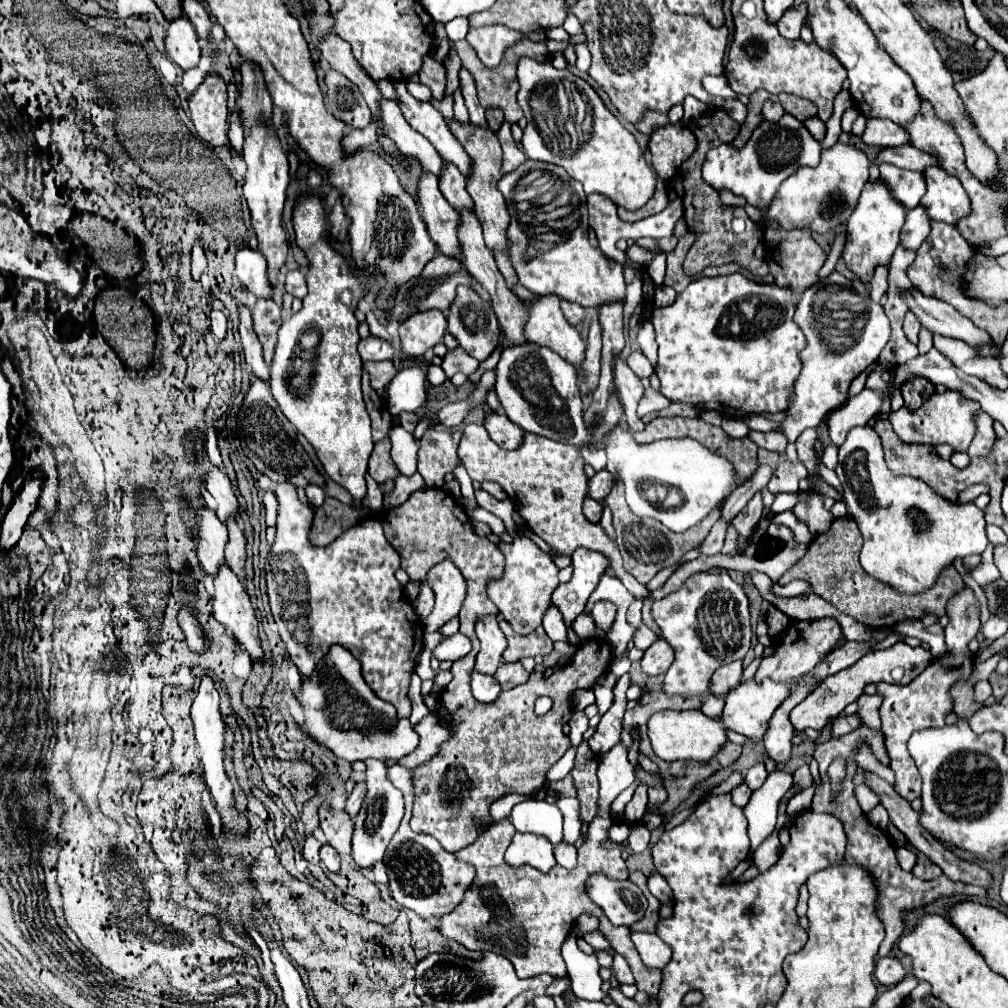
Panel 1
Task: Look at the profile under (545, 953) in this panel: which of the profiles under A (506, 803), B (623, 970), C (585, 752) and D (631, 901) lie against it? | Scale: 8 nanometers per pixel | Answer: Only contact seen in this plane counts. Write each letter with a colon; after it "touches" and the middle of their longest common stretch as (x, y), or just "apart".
A: touches (501, 819)
B: touches (627, 964)
C: touches (598, 790)
D: touches (598, 904)

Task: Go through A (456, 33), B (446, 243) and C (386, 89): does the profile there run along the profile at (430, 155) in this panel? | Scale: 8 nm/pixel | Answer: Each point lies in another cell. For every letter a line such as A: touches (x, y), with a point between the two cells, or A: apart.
A: apart
B: touches (432, 173)
C: touches (392, 101)

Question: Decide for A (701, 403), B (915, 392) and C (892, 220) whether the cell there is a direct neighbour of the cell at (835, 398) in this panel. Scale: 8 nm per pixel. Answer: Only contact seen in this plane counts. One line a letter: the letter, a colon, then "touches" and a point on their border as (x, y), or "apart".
A: touches (799, 353)
B: apart
C: touches (862, 282)

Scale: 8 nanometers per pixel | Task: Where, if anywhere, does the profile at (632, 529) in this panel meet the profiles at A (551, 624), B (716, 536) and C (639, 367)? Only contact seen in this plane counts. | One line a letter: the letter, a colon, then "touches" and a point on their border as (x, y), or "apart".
A: apart
B: touches (709, 532)
C: apart

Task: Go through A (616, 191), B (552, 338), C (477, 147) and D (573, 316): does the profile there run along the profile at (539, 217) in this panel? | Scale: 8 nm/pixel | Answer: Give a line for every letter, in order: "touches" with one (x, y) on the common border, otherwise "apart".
A: touches (569, 175)
B: touches (550, 294)
C: touches (507, 210)
D: touches (574, 303)

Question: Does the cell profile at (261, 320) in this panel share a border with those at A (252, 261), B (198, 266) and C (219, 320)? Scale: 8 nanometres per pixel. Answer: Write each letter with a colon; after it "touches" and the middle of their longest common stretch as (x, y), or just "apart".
A: touches (263, 298)
B: apart
C: apart

